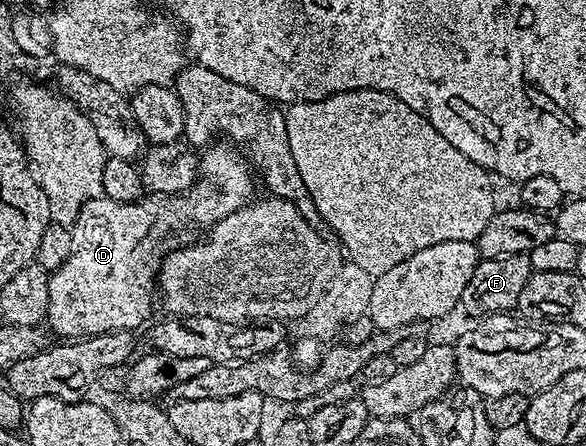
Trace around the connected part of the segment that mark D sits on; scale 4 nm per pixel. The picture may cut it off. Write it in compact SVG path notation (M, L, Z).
M212 146L210 149L204 150L203 164L199 167L199 177L194 183L193 187L189 191L189 195L173 195L173 193L166 194L148 194L142 197L140 200L136 200L133 203L118 203L112 199L106 197L100 197L97 199L91 199L85 206L79 210L79 217L77 220L77 234L75 235L75 248L73 253L69 257L69 261L65 261L65 265L61 265L61 269L50 272L51 280L49 281L49 309L47 310L46 322L51 323L53 330L67 341L78 341L89 335L106 335L113 331L130 331L134 332L135 327L139 327L147 319L147 314L151 311L151 290L154 292L157 287L156 275L157 267L151 262L155 259L155 251L157 245L167 236L183 230L185 227L191 225L204 225L204 227L210 227L212 224L219 220L223 220L229 214L238 211L240 208L246 208L248 206L251 194L255 191L256 180L251 179L219 179L219 171L223 171L231 162L234 161L235 155L231 151L222 151L221 148Z

